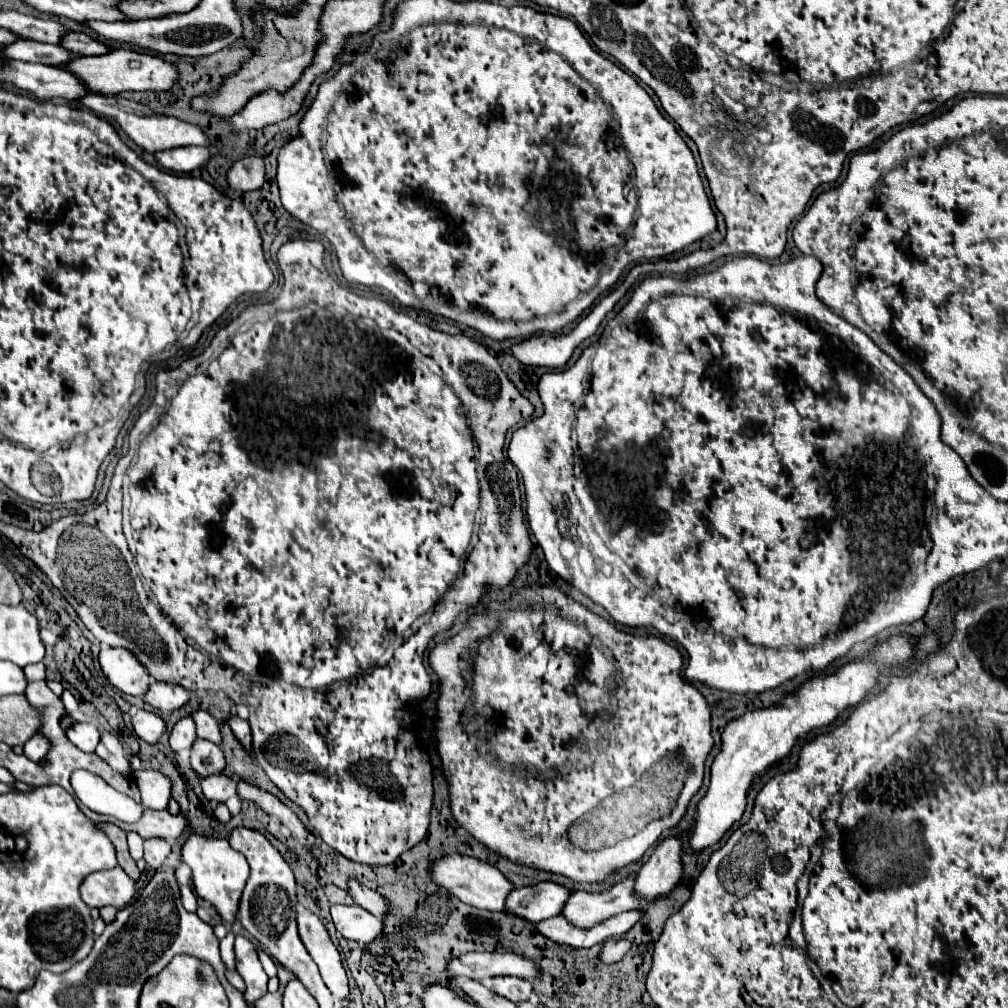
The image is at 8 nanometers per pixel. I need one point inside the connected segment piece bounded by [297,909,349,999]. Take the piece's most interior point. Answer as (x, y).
(313, 934)

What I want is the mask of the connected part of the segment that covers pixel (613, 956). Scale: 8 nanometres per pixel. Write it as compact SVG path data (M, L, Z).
M627 939L605 941L603 951L601 951L601 961L603 963L617 963L629 949L631 949L631 941L627 941Z

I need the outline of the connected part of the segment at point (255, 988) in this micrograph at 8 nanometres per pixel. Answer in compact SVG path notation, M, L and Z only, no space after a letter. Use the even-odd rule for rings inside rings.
M239 935L235 939L235 957L237 957L237 973L243 977L243 981L247 985L245 999L257 1001L259 997L263 997L267 993L267 979L269 977L257 959L255 945L249 939Z

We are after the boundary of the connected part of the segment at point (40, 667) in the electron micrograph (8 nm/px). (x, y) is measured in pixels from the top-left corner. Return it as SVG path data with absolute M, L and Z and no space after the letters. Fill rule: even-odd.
M35 663L35 665L27 665L25 669L25 677L27 681L37 681L37 679L45 679L45 663Z

